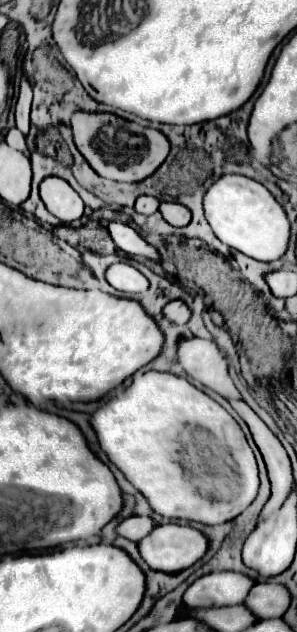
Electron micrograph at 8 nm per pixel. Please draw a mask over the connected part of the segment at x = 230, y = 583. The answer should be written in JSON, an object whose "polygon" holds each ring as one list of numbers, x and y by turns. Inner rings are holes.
{"polygon":[[212,572,198,578,184,592,184,604,194,608,222,608,244,604,256,580,240,572]]}

